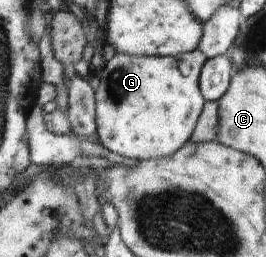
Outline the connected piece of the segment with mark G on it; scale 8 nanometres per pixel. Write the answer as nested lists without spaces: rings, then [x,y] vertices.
[[[198,49],[175,56],[130,56],[116,52],[99,75],[96,131],[100,143],[122,157],[162,159],[172,156],[193,137],[205,107],[201,70],[208,57]]]

